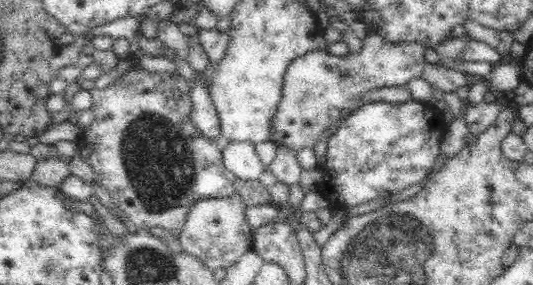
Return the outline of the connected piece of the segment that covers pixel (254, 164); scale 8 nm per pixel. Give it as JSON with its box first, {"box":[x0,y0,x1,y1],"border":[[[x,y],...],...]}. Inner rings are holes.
{"box":[223,142,265,180],"border":[[[228,142],[223,144],[225,168],[240,180],[256,180],[265,172],[265,166],[250,142]]]}

